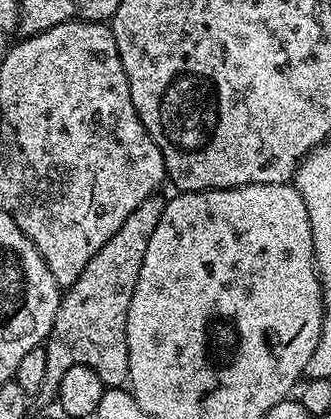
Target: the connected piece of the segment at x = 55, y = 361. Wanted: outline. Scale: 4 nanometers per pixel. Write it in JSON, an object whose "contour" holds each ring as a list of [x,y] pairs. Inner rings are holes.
{"contour":[[[155,195],[144,199],[128,219],[104,243],[80,271],[76,283],[72,283],[61,294],[56,319],[50,328],[50,336],[44,342],[48,355],[48,367],[44,371],[44,383],[41,396],[57,398],[58,384],[73,365],[87,365],[100,375],[100,379],[108,387],[122,387],[129,382],[128,343],[126,342],[126,320],[128,307],[132,303],[132,291],[136,291],[136,279],[140,275],[140,267],[144,263],[144,251],[148,251],[148,239],[152,239],[152,231],[156,231],[156,223],[160,223],[163,198]]]}

